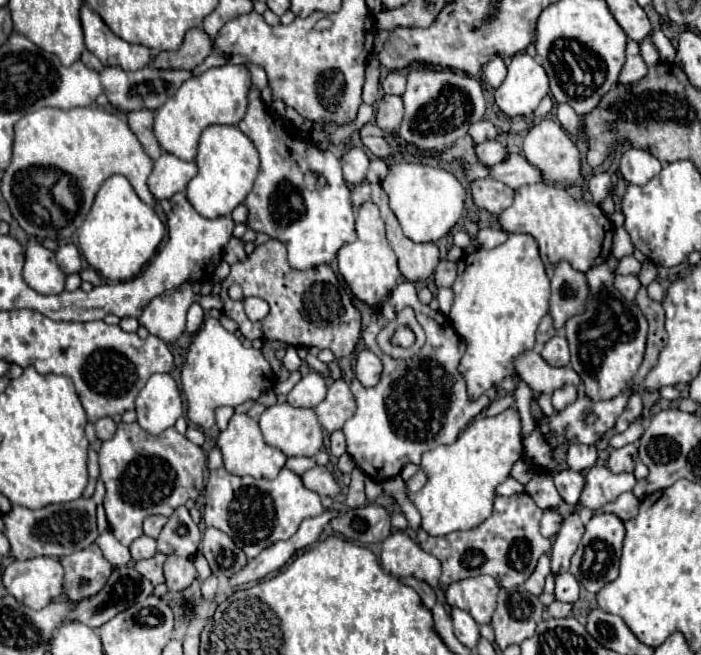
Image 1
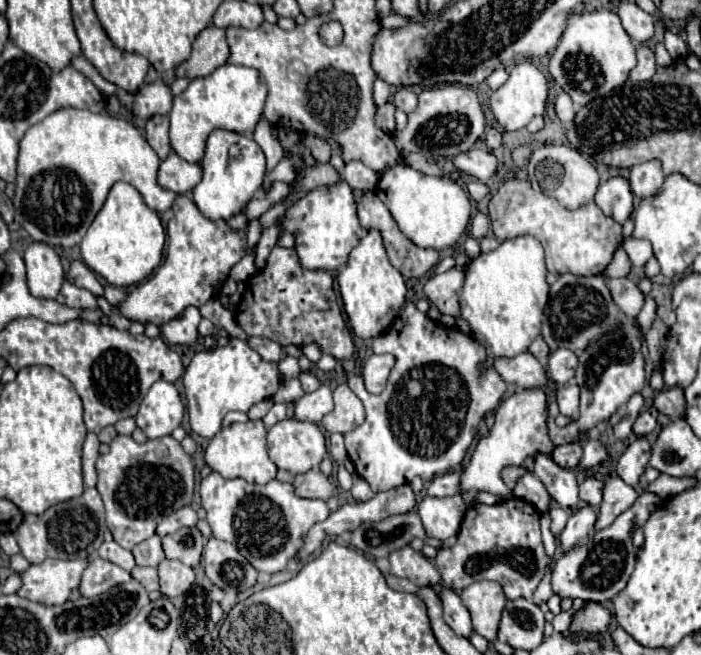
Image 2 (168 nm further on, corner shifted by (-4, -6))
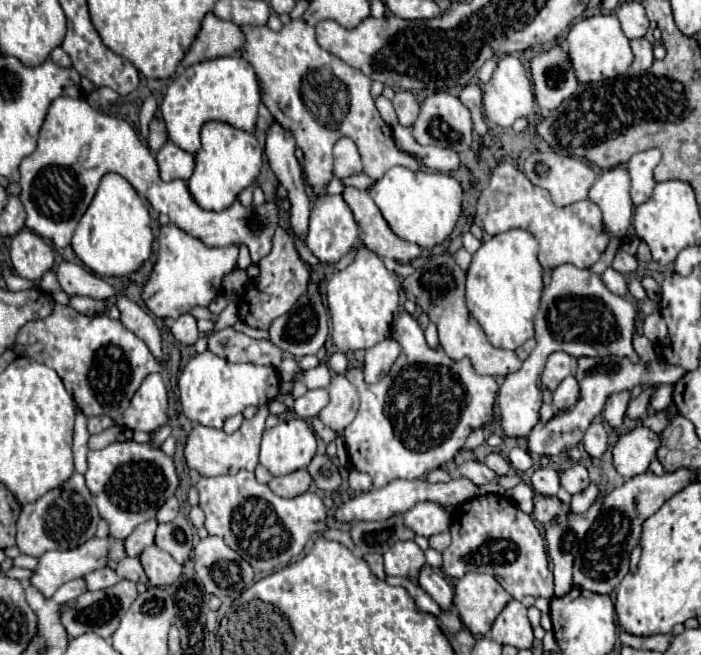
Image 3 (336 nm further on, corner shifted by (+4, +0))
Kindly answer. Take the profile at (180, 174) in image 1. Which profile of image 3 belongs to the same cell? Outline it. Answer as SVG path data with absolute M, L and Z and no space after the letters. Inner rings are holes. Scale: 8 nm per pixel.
M170 140L166 142L166 146L162 146L162 150L156 154L156 158L158 158L158 166L160 166L160 176L164 182L178 180L178 178L188 180L194 170L194 156L190 152L178 148Z

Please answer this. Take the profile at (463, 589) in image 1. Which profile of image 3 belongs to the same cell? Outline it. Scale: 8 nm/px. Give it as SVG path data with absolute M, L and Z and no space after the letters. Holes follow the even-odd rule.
M470 572L458 580L454 590L454 606L460 620L474 636L486 636L510 600L510 594L492 574Z

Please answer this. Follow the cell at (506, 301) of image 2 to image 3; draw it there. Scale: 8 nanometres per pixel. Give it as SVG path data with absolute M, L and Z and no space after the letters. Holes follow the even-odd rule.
M512 228L484 240L480 250L472 256L466 282L466 304L488 340L498 348L516 350L534 336L534 316L538 312L544 276L536 252L536 238L528 230Z

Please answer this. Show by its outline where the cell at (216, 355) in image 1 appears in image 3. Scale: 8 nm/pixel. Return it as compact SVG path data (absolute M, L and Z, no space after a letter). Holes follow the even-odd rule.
M206 350L204 354L196 354L186 364L184 372L178 378L178 386L180 386L180 404L186 418L202 426L222 428L224 420L244 412L244 408L260 406L274 400L280 392L280 376L272 366L232 364Z

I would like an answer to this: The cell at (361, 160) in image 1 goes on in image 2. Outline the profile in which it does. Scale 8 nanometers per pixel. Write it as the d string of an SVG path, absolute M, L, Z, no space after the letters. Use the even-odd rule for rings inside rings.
M348 162L342 172L342 178L354 190L374 190L380 176L372 168L364 166L362 162Z

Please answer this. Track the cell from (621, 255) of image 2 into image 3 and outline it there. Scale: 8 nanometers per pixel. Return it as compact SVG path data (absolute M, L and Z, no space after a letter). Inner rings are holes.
M620 248L620 250L616 252L616 258L614 258L614 262L612 262L612 268L618 270L620 274L630 274L630 272L636 272L638 260L636 260L636 256L632 256L632 254L628 254L624 248Z

